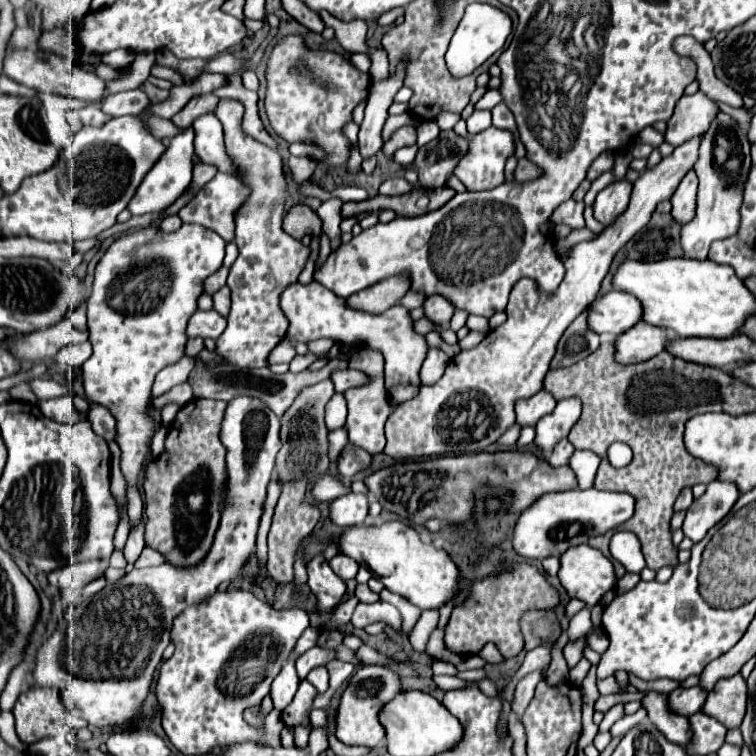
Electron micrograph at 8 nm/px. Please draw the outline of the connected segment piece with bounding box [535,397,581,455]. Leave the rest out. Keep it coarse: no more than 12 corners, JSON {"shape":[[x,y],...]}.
{"shape":[[579,397],[557,401],[535,425],[543,455],[569,435],[579,415]]}

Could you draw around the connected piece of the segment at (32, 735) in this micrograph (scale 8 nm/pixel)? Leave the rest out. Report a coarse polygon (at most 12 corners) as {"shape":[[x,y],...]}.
{"shape":[[53,689],[19,695],[13,715],[31,745],[59,735],[67,711]]}

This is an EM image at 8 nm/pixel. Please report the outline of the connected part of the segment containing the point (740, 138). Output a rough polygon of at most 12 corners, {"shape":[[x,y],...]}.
{"shape":[[719,111],[699,145],[695,219],[683,257],[737,233],[751,155]]}

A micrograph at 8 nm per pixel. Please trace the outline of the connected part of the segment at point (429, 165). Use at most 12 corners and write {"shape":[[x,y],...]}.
{"shape":[[451,129],[419,149],[421,187],[443,187],[471,135]]}

